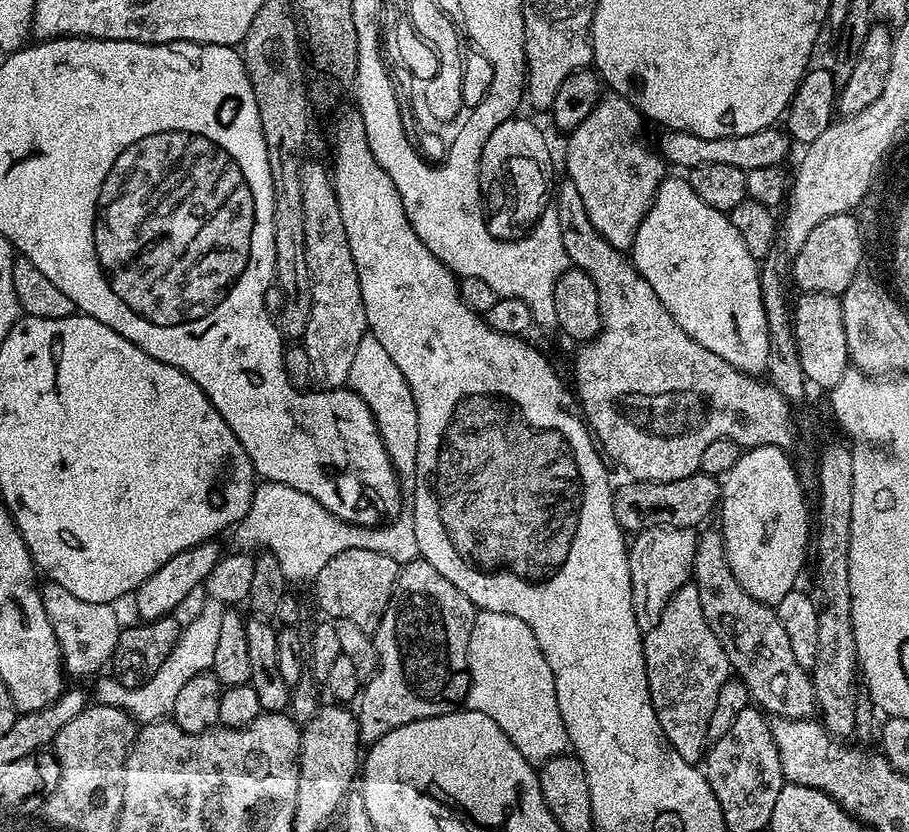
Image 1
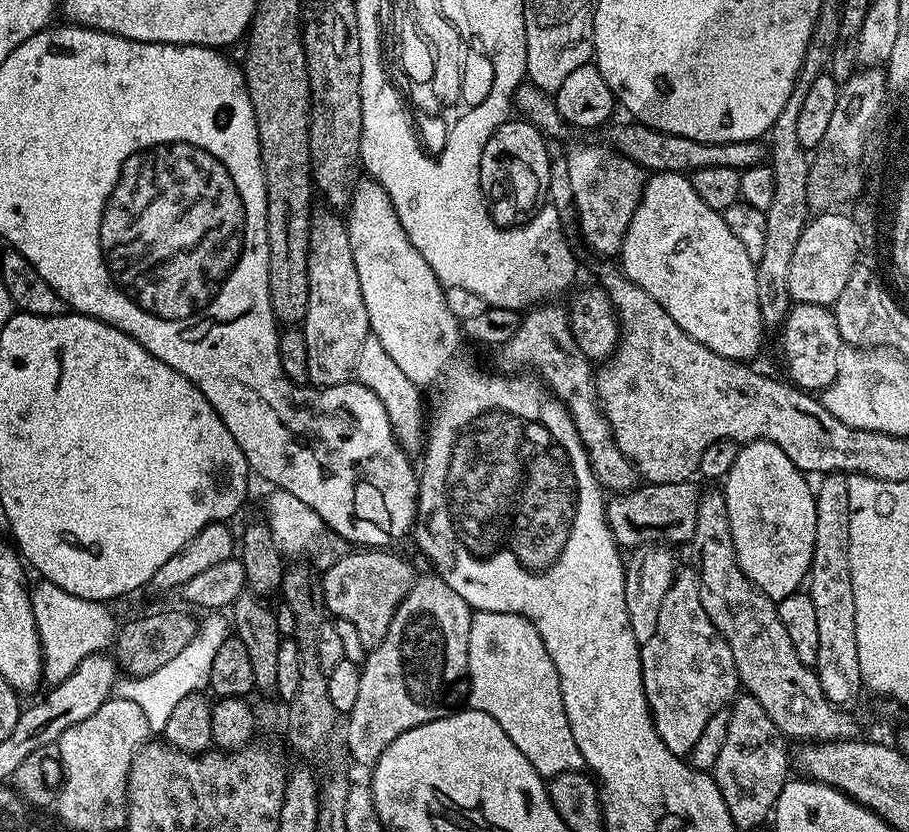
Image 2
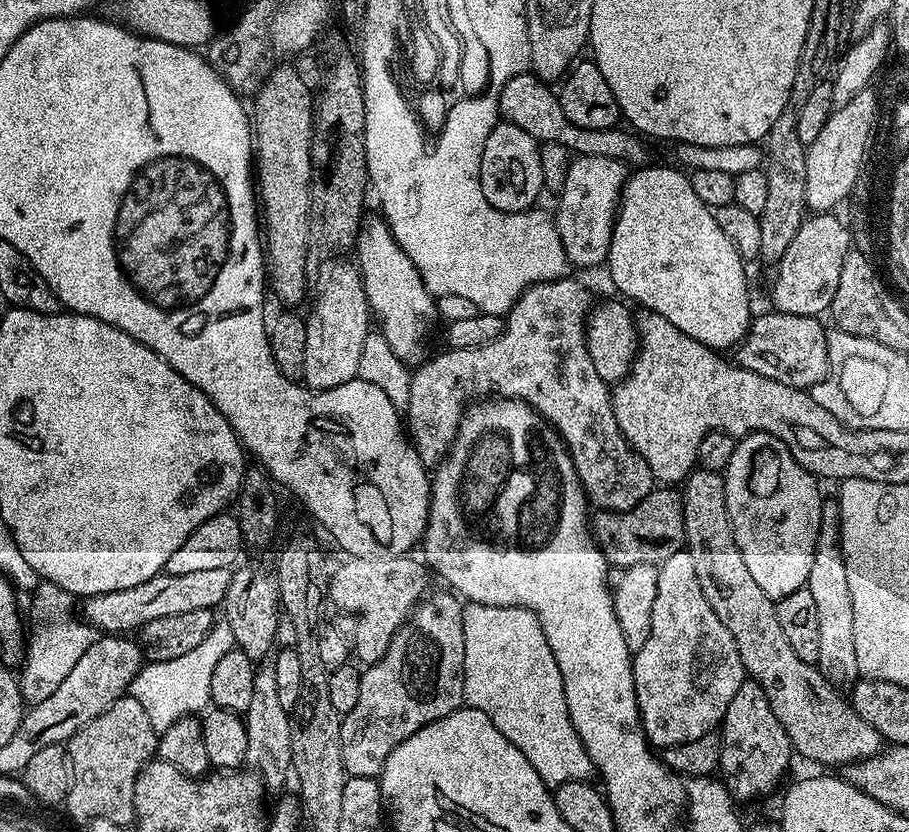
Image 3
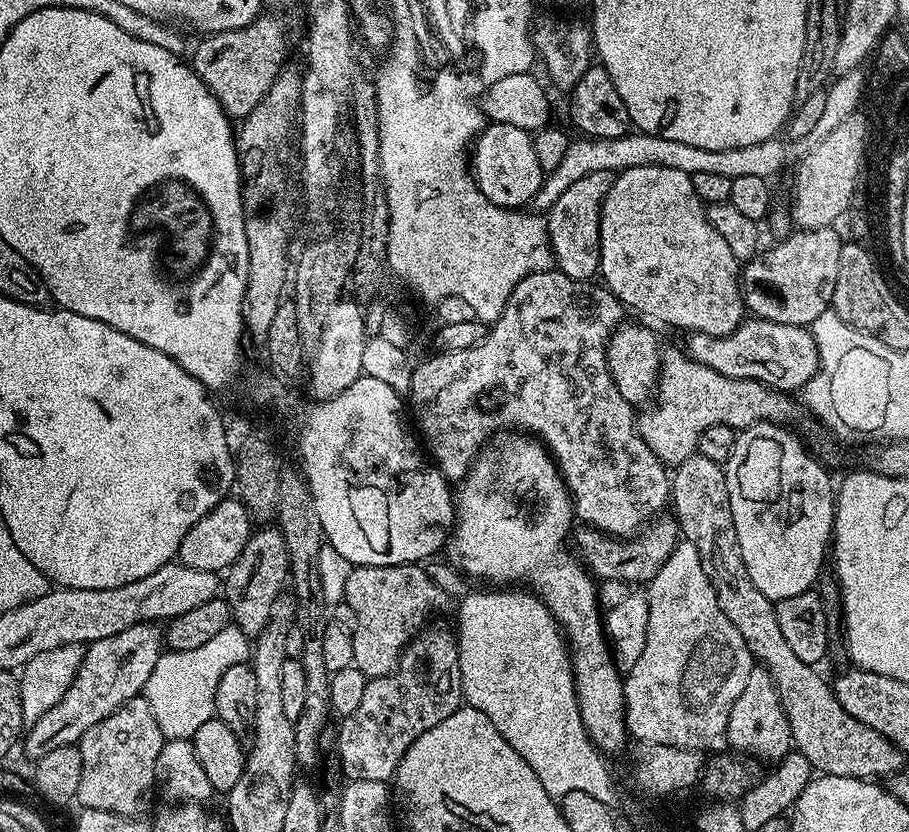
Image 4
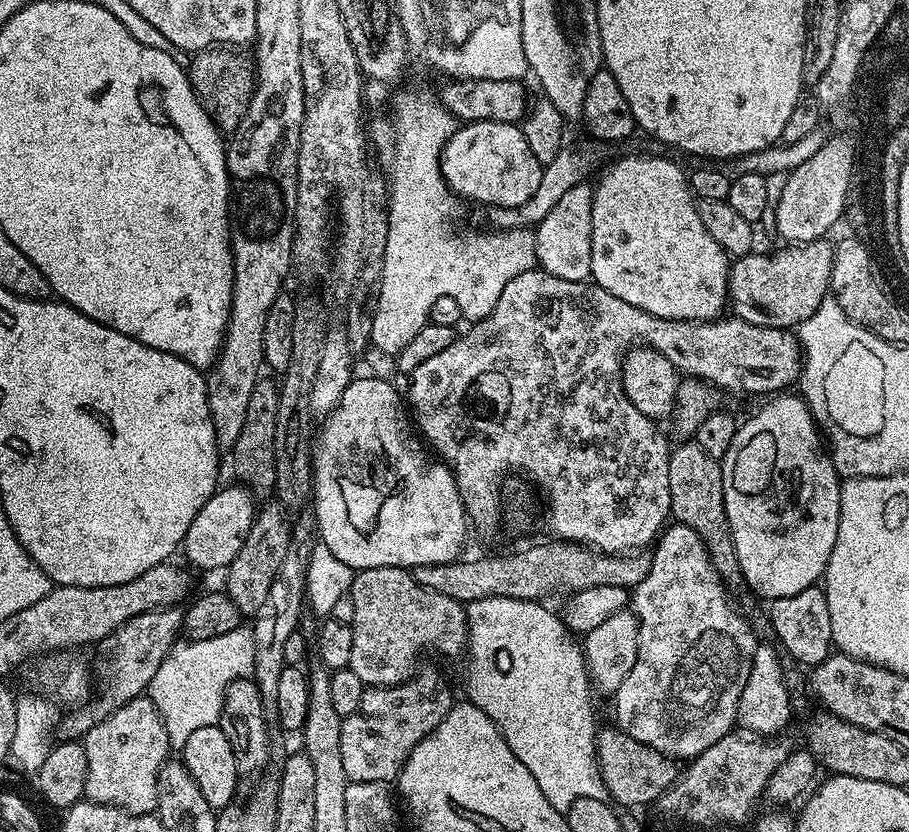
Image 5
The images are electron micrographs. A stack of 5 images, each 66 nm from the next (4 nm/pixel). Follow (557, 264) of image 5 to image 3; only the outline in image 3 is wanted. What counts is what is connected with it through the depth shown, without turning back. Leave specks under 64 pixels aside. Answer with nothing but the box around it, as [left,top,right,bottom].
[554,156,629,268]

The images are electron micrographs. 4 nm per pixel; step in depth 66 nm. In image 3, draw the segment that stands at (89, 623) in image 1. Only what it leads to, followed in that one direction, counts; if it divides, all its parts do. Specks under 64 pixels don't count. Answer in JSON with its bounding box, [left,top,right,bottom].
[18,580,98,706]

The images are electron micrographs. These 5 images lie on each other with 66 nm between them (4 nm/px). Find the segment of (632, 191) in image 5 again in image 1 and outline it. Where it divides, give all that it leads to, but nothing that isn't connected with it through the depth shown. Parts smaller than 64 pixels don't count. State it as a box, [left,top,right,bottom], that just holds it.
[632,175,769,372]

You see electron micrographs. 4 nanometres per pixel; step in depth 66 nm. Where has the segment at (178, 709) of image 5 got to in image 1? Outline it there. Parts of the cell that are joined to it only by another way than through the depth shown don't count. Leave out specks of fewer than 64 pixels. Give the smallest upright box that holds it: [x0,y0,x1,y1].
[94,602,220,725]

